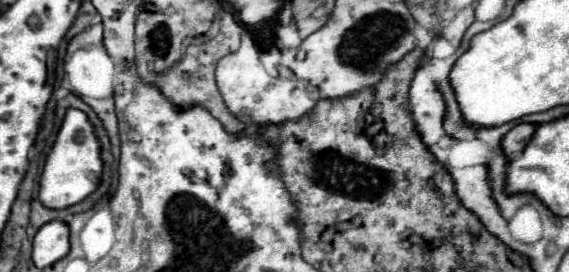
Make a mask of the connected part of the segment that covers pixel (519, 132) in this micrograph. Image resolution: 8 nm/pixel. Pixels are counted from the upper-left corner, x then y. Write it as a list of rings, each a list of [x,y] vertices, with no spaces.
[[[516,124],[516,126],[502,138],[502,142],[500,142],[502,152],[504,152],[508,158],[520,154],[520,152],[524,150],[526,142],[532,138],[534,130],[536,130],[536,124]]]

